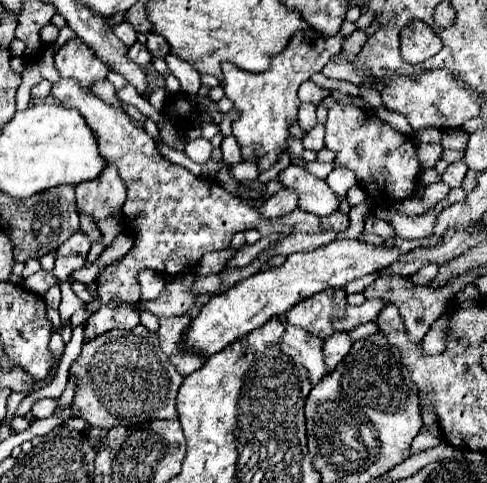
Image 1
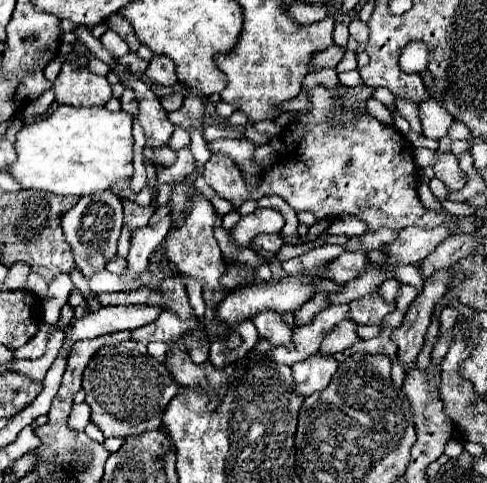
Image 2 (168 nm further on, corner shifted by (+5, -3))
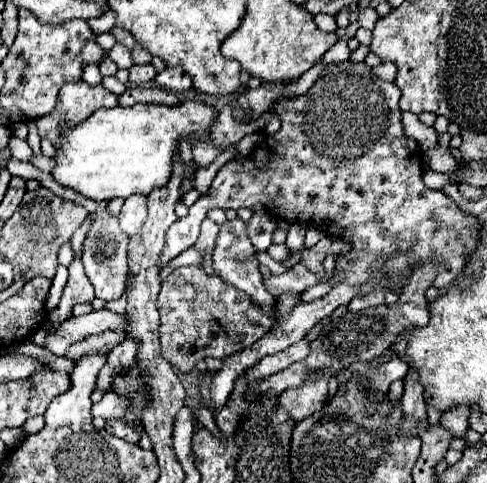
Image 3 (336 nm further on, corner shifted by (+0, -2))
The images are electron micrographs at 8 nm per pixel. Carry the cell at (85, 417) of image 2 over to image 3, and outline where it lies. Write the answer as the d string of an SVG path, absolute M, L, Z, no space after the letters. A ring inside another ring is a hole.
M109 392L109 394L103 394L101 402L93 404L91 414L93 416L101 416L105 420L109 420L109 418L123 418L127 406L129 406L129 402L125 398L119 398L117 394Z

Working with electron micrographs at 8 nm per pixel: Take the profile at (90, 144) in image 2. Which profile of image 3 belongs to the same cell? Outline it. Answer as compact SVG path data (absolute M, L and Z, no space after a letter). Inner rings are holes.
M185 100L173 108L161 104L99 108L81 124L59 124L61 136L53 156L55 166L51 176L57 184L91 200L149 194L153 188L167 184L171 176L171 160L177 152L179 140L189 140L189 134L209 134L213 122L213 108L193 100Z

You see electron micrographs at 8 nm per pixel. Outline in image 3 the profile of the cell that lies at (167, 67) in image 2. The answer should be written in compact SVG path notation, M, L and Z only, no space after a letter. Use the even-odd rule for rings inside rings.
M173 66L173 68L165 68L163 72L159 72L155 76L155 82L163 88L169 88L173 92L183 92L191 88L191 78L187 76L187 72L181 66Z

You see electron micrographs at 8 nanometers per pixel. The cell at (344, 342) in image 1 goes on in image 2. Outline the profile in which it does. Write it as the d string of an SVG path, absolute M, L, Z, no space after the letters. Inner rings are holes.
M312 355L310 359L292 365L292 375L294 375L294 391L300 397L308 397L316 391L322 391L328 387L338 363L330 355Z

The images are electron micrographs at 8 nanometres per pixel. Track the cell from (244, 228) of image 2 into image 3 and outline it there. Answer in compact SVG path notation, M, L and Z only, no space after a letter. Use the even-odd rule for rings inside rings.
M227 220L221 226L221 232L217 236L217 244L213 250L213 268L219 272L219 276L233 284L237 290L243 290L259 308L265 310L265 314L273 314L275 296L265 288L263 276L259 272L259 260L255 256L255 248L251 246L247 234L245 234L245 222L243 220Z

